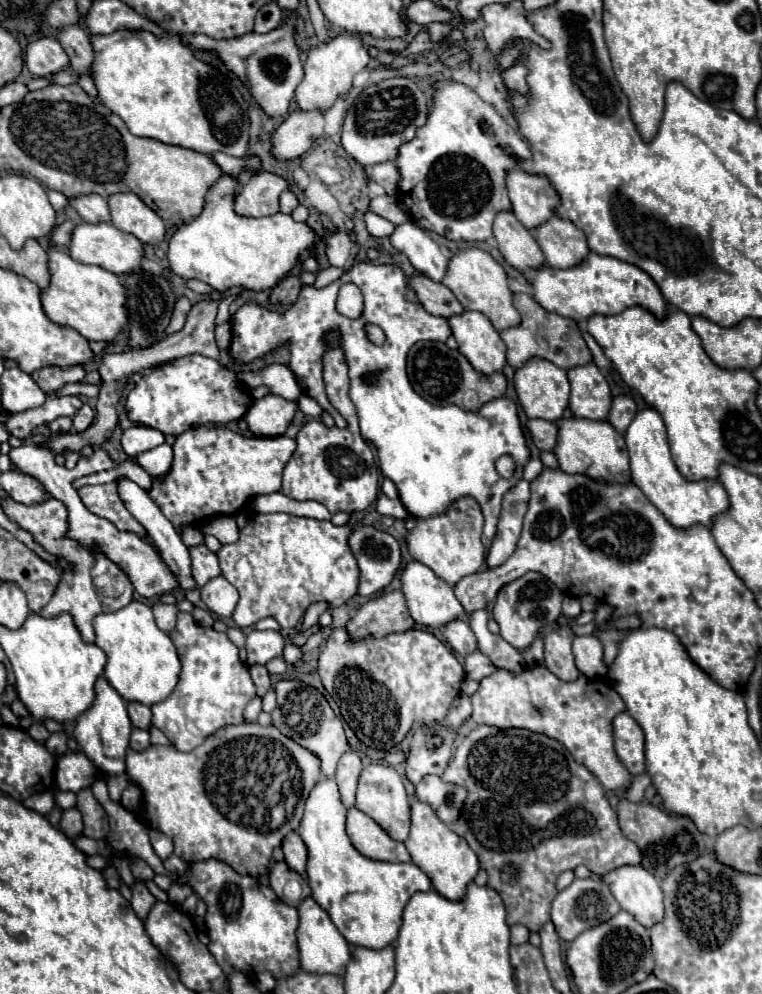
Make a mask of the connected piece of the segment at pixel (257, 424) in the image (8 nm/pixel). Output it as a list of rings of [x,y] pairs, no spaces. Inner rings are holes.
[[[266,395],[252,403],[252,407],[244,415],[244,421],[248,423],[254,435],[276,437],[284,435],[296,411],[298,411],[298,401],[288,401],[280,395]]]

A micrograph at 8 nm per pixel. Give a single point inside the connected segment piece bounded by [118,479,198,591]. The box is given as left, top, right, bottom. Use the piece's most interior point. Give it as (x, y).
(175, 554)

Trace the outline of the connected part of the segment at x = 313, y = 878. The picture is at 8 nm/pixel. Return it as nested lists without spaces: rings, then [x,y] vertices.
[[[320,779],[306,799],[300,837],[308,847],[308,885],[312,897],[330,915],[342,937],[352,945],[368,945],[368,949],[384,949],[398,937],[402,925],[402,909],[418,891],[430,891],[428,875],[414,863],[372,861],[360,855],[346,831],[346,807],[340,803],[334,779]]]

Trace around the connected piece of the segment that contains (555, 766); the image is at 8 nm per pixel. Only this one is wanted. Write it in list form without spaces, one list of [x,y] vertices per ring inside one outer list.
[[[478,725],[458,745],[442,779],[468,789],[462,819],[456,819],[450,829],[464,837],[470,849],[478,855],[480,865],[488,873],[488,887],[496,889],[504,901],[508,925],[520,923],[536,933],[546,921],[550,921],[550,905],[556,897],[554,883],[562,871],[586,865],[592,873],[606,875],[624,865],[640,865],[640,849],[622,835],[618,815],[610,807],[600,781],[556,739],[528,729]]]

